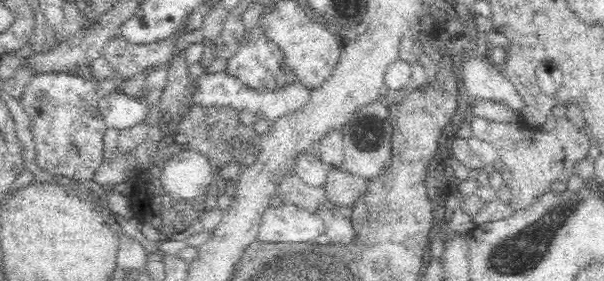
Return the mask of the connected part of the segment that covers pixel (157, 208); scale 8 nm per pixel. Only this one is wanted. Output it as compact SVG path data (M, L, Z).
M166 151L159 152L159 155L154 158L154 163L147 170L138 172L132 183L133 189L129 196L132 198L134 215L139 221L150 222L162 234L173 236L185 230L194 219L198 219L203 212L203 207L198 209L192 203L188 203L189 200L180 201L165 192L161 184L161 169L170 155Z

